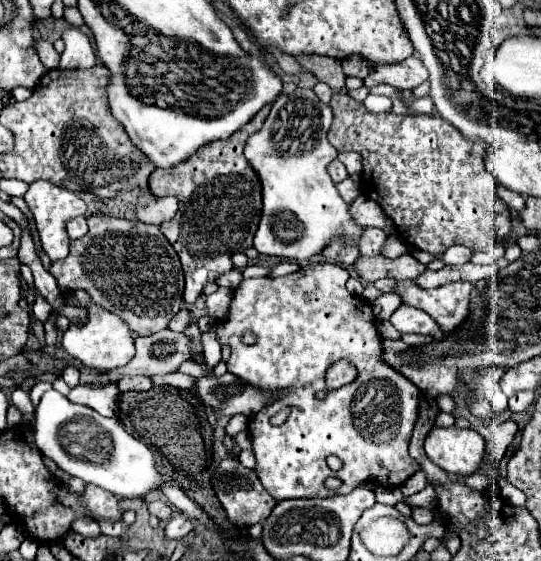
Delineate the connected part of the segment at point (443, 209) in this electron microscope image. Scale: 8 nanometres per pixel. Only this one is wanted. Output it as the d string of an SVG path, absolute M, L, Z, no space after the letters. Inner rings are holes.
M334 93L330 107L334 111L328 141L338 151L356 151L362 155L362 195L376 201L382 211L394 221L400 235L422 251L442 255L450 245L466 245L470 249L484 249L490 243L500 243L510 231L510 209L496 193L496 179L484 167L486 145L482 141L466 139L454 125L442 117L430 115L396 115L370 113L364 103L354 101L346 93Z

